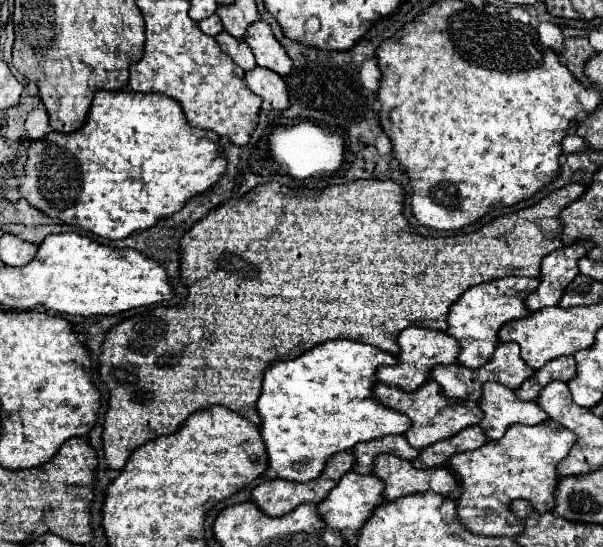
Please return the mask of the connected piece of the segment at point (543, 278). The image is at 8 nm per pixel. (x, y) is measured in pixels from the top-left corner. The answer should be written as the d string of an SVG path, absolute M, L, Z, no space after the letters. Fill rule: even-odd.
M569 244L561 246L541 262L539 286L525 298L527 310L539 310L543 306L557 306L567 284L579 274L577 260L587 254L587 246Z

